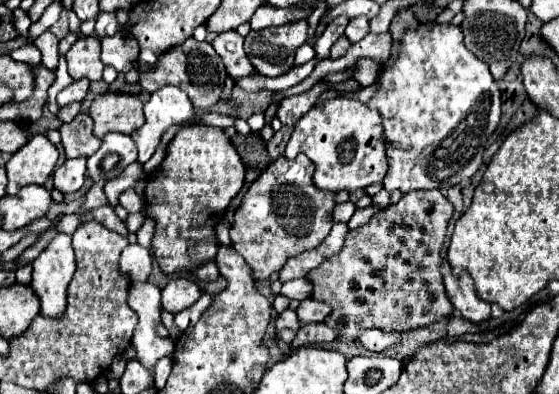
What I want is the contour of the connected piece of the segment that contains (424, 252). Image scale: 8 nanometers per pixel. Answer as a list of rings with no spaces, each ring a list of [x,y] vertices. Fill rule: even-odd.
[[[414,190],[404,194],[398,204],[390,204],[386,210],[374,214],[362,228],[352,230],[346,236],[344,248],[338,254],[326,258],[316,270],[310,270],[308,274],[314,286],[312,298],[332,306],[332,314],[326,324],[332,326],[332,330],[336,330],[342,340],[350,342],[354,336],[368,328],[380,328],[384,332],[406,332],[448,318],[454,310],[448,302],[440,278],[440,252],[452,214],[454,206],[440,190]]]

